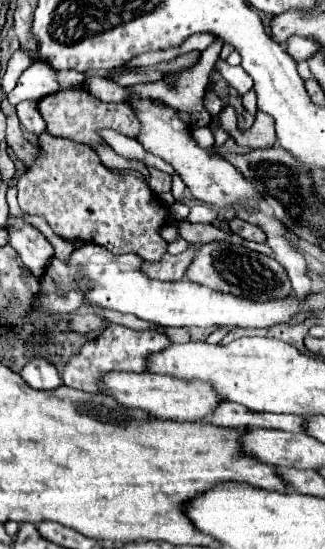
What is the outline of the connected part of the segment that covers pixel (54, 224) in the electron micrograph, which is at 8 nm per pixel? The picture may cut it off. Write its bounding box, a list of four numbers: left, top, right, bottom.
[19,132,169,262]

